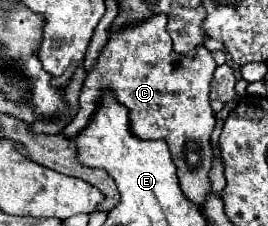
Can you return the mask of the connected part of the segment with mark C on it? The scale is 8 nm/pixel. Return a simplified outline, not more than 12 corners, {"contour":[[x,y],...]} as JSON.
{"contour":[[167,16],[109,36],[75,138],[111,90],[137,138],[167,142],[185,198],[211,194],[211,52],[173,52]]}

